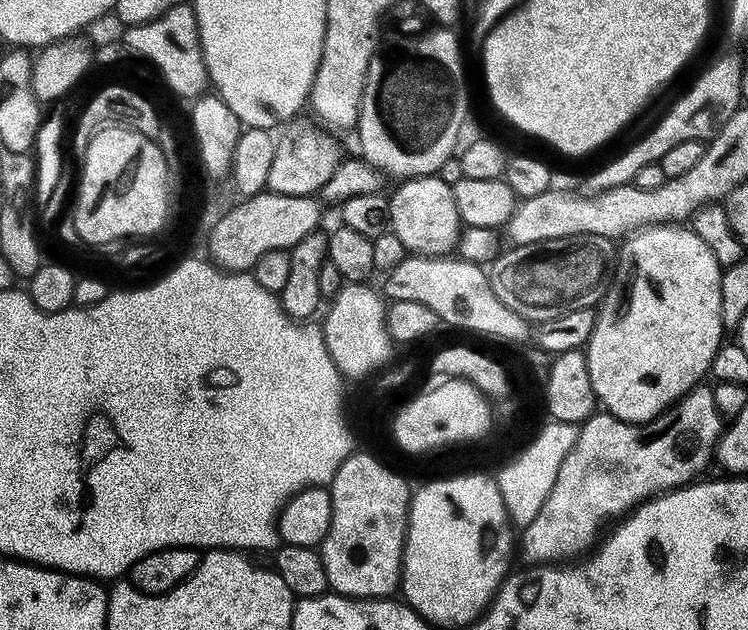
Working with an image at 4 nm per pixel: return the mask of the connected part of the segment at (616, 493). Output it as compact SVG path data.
M704 387L693 388L646 424L629 424L611 414L593 414L579 425L574 446L562 458L562 466L558 466L554 486L550 486L550 494L546 502L542 502L542 510L538 510L538 518L523 529L524 552L532 562L560 562L571 552L586 551L592 543L597 543L596 535L607 520L623 517L644 501L685 487L701 475L699 472L713 459L722 431L722 418L714 406L712 388Z

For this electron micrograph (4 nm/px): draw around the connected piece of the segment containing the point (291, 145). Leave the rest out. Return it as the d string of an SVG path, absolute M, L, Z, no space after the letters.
M296 118L283 129L284 133L279 133L276 141L276 153L274 154L274 163L270 166L270 178L268 179L267 191L277 192L282 195L300 195L311 196L319 193L324 183L330 181L335 174L335 170L342 161L340 154L340 144L331 136L331 131L325 130L319 123L311 124L308 120Z

